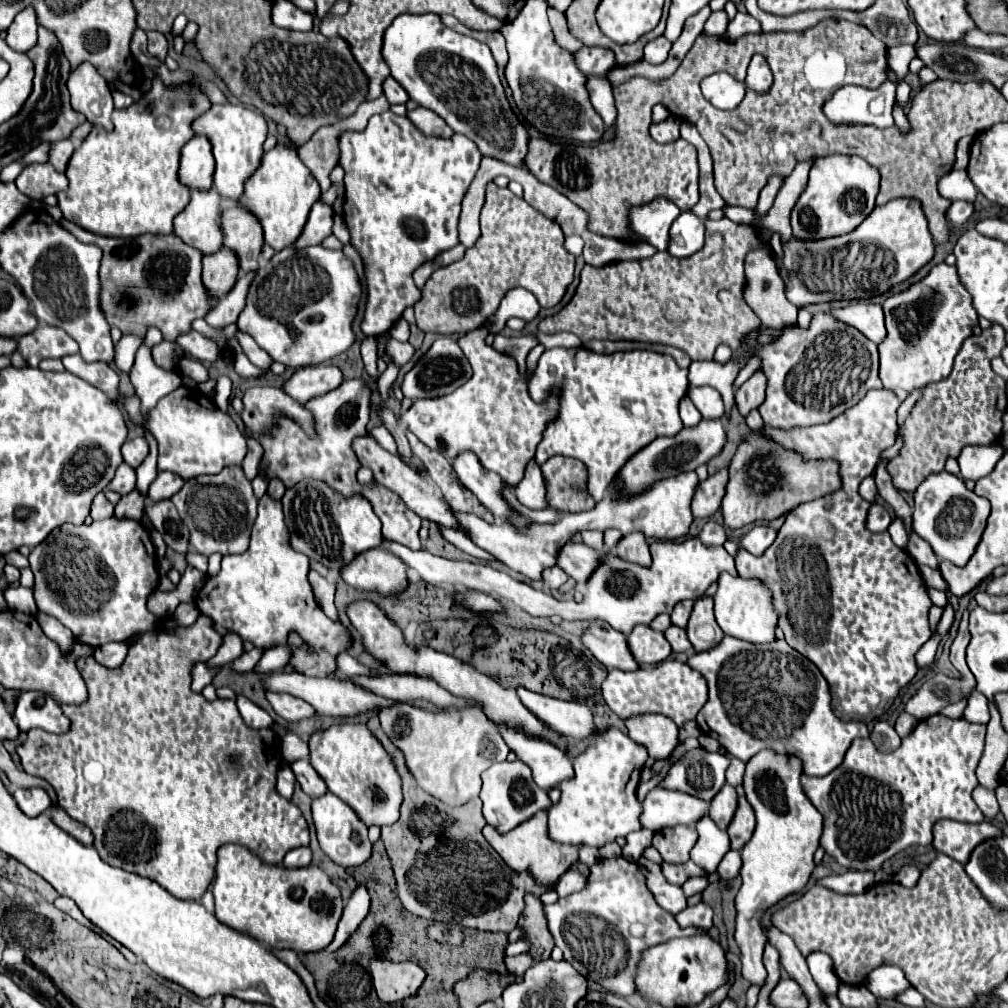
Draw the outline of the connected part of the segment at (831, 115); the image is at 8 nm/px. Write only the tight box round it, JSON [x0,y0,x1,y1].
[824,81,896,129]

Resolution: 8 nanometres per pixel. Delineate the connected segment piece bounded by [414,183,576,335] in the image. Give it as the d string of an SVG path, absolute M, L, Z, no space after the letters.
M494 183L486 185L486 205L482 209L482 235L474 247L466 249L466 255L438 271L422 287L422 299L414 305L416 325L424 333L466 333L476 327L482 327L490 315L496 313L502 297L514 287L526 287L532 291L542 307L554 307L564 297L568 285L574 279L576 259L564 249L564 233L552 219L544 217L532 209L524 199L518 199L508 189L500 189Z

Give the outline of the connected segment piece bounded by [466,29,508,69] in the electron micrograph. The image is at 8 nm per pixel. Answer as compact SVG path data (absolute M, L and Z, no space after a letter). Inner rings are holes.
M466 29L466 35L474 37L474 39L478 39L478 41L488 43L488 47L490 47L490 51L492 51L496 63L498 63L498 67L500 67L500 69L506 67L506 63L508 63L508 53L506 53L506 47L504 47L506 41L504 41L502 33L498 33L498 31L486 33L486 31L472 31L472 29Z

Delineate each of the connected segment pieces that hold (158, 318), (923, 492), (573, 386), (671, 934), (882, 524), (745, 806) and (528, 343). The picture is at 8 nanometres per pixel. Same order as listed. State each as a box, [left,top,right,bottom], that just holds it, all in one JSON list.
[[60,219,216,341],[914,471,990,567],[530,347,688,501],[546,859,706,995],[866,503,892,533],[728,797,756,851],[494,333,538,367]]

